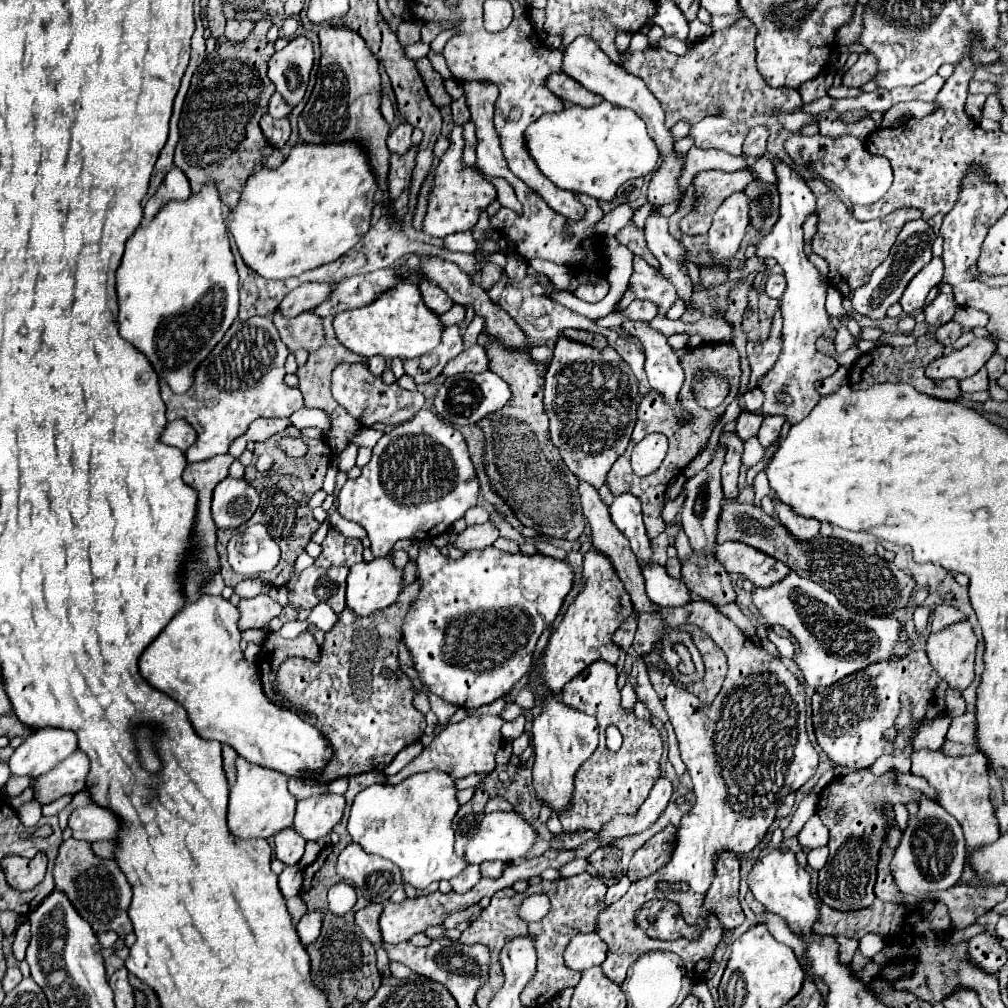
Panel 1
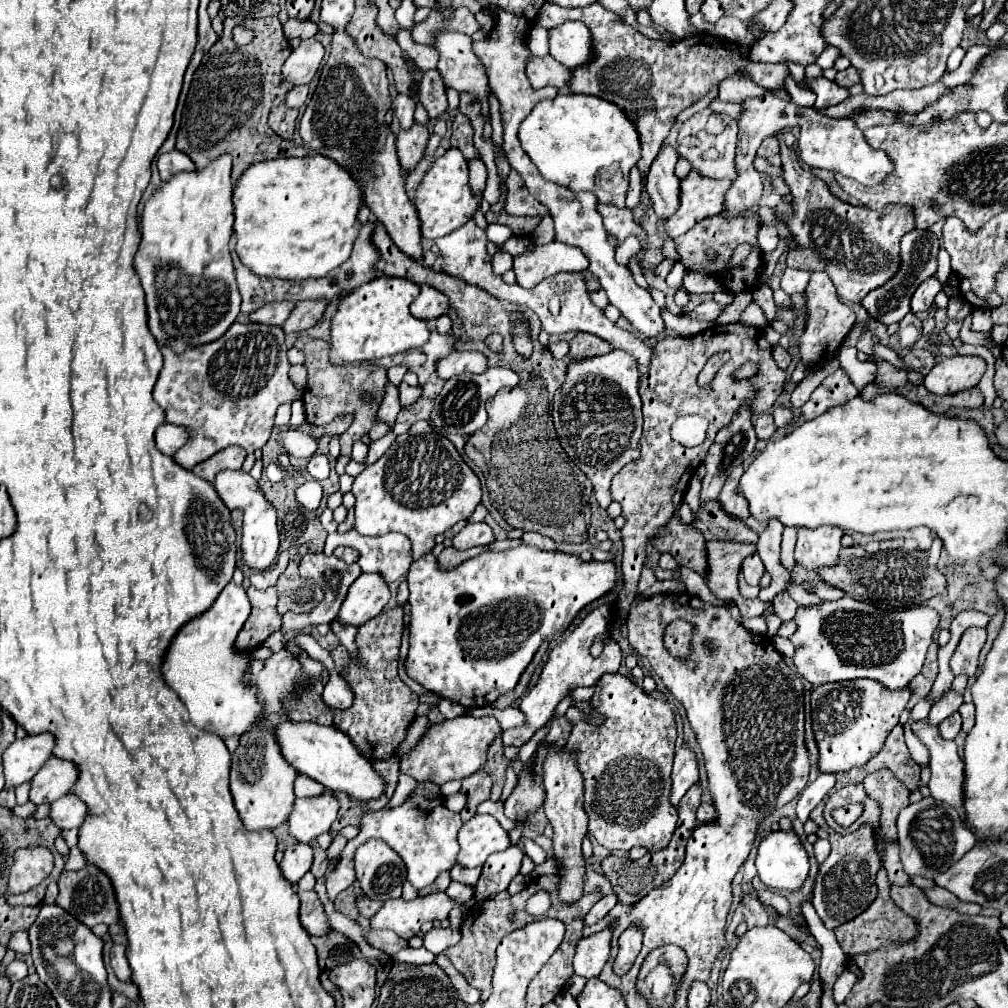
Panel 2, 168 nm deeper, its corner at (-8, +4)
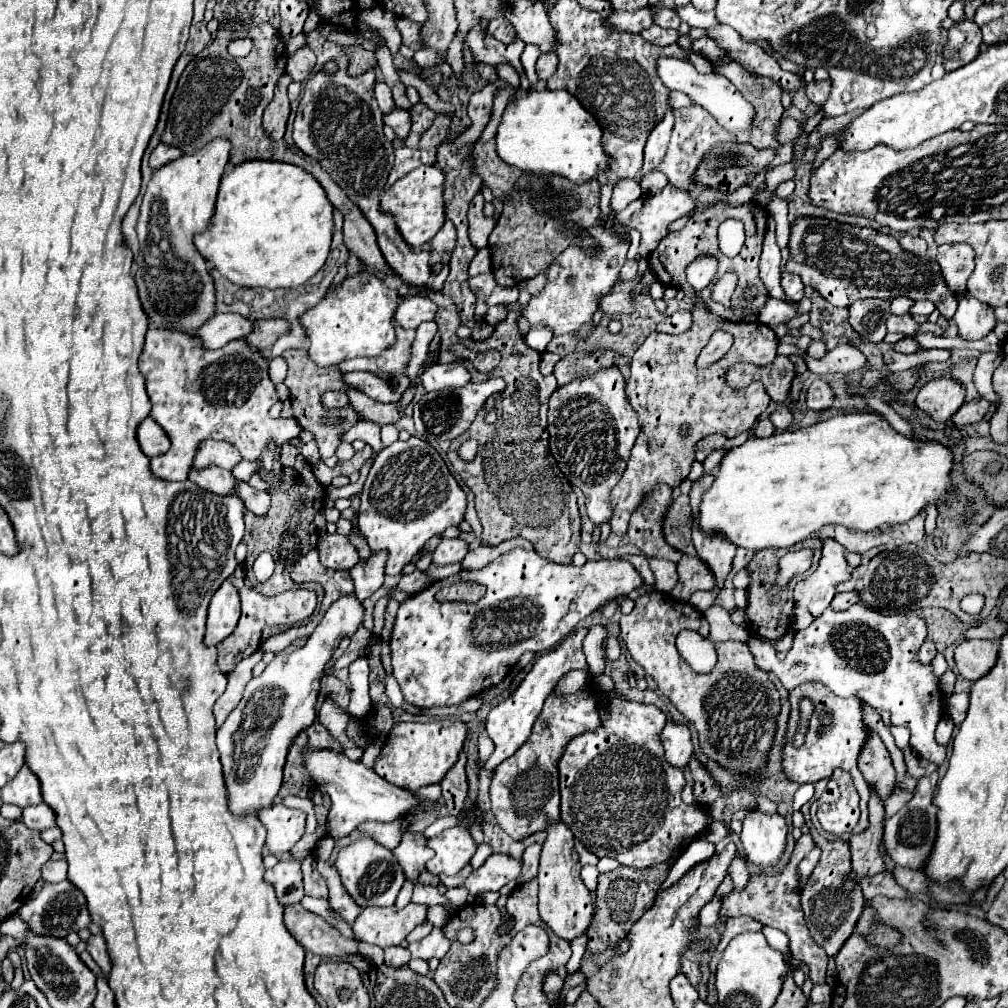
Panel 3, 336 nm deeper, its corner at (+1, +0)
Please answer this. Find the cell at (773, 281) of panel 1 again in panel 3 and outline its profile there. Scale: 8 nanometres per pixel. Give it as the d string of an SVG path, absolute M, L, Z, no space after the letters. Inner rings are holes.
M783 272L781 276L781 286L785 290L785 296L793 302L799 302L803 298L803 284L801 284L801 278L797 274L789 274L789 272Z

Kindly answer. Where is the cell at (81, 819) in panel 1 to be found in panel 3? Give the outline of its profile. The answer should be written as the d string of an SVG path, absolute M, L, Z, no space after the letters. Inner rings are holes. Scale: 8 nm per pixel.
M43 802L43 804L37 804L37 806L29 806L29 808L25 808L21 820L25 822L27 828L31 828L31 830L39 830L39 832L57 826L55 816L53 816L53 810L51 810L45 802Z

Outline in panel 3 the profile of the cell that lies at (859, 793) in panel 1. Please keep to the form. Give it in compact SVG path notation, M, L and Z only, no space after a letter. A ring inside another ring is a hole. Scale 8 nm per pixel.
M815 830L811 832L815 842L821 844L821 858L805 884L801 892L801 906L805 912L805 922L819 946L825 948L827 956L835 956L845 940L851 936L855 922L859 920L859 914L863 912L863 892L853 884L853 880L845 880L845 876L851 872L849 864L849 844L837 840L837 842L827 842L823 836L815 836Z

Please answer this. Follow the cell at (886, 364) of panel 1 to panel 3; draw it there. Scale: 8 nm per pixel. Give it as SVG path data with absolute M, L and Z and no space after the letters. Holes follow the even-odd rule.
M979 398L979 400L971 400L971 402L965 402L965 404L953 414L951 422L957 424L957 426L965 426L965 424L979 422L979 420L983 420L987 408L989 408L989 402L983 400L983 398Z

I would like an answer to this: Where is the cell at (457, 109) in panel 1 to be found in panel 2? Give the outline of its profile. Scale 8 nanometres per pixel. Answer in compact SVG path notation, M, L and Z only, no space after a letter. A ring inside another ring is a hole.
M458 114L458 118L454 118L454 122L452 122L450 146L458 148L462 152L462 156L466 158L466 162L480 158L480 152L474 148L472 136L474 136L474 128L470 126L470 120L464 114Z

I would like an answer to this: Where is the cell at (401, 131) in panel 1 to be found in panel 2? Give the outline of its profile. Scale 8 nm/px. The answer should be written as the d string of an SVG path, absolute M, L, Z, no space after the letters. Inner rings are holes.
M396 94L394 98L394 114L402 128L408 128L414 122L414 100L406 94Z

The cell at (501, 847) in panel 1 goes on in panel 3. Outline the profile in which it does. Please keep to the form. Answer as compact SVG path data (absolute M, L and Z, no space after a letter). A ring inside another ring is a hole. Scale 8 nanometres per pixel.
M467 826L447 828L441 834L429 840L429 848L435 850L435 856L427 862L431 874L455 876L477 852L477 844Z

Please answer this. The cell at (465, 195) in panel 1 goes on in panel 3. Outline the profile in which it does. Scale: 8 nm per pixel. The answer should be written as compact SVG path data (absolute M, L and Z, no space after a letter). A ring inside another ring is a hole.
M435 164L419 166L413 172L409 172L405 178L397 180L381 196L381 210L391 212L395 216L397 228L411 248L419 248L427 244L443 228L445 218L447 218L443 184L445 184L445 174L441 172L441 168L437 168Z

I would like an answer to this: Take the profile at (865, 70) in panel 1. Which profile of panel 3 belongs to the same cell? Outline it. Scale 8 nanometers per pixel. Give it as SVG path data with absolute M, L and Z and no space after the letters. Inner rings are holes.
M813 80L813 82L809 82L809 84L805 86L805 94L807 94L807 98L809 98L813 104L821 106L821 104L825 104L825 100L829 98L829 88L831 88L831 80L823 80L823 82Z

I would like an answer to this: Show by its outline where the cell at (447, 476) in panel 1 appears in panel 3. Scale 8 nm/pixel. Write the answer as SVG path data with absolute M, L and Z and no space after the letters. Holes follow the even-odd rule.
M417 436L407 442L397 440L377 454L359 496L359 530L371 550L389 550L387 576L401 576L403 566L413 560L427 540L443 534L449 526L457 526L467 510L467 494L451 476L439 452Z

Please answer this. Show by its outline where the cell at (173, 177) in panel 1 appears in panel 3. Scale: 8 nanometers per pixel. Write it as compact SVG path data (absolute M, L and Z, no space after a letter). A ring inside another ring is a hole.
M161 142L161 144L151 152L149 166L151 166L153 170L157 170L157 168L161 168L161 166L165 166L165 164L169 164L169 162L181 158L181 156L183 156L183 152L181 152L179 148L173 148L173 146L167 146L167 144Z

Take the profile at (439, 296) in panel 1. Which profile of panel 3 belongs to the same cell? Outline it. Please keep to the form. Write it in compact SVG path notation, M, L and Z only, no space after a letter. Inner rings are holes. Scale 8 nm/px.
M413 294L405 296L401 306L395 312L395 322L403 328L417 328L421 322L429 322L435 318L437 304L433 304L429 298Z

